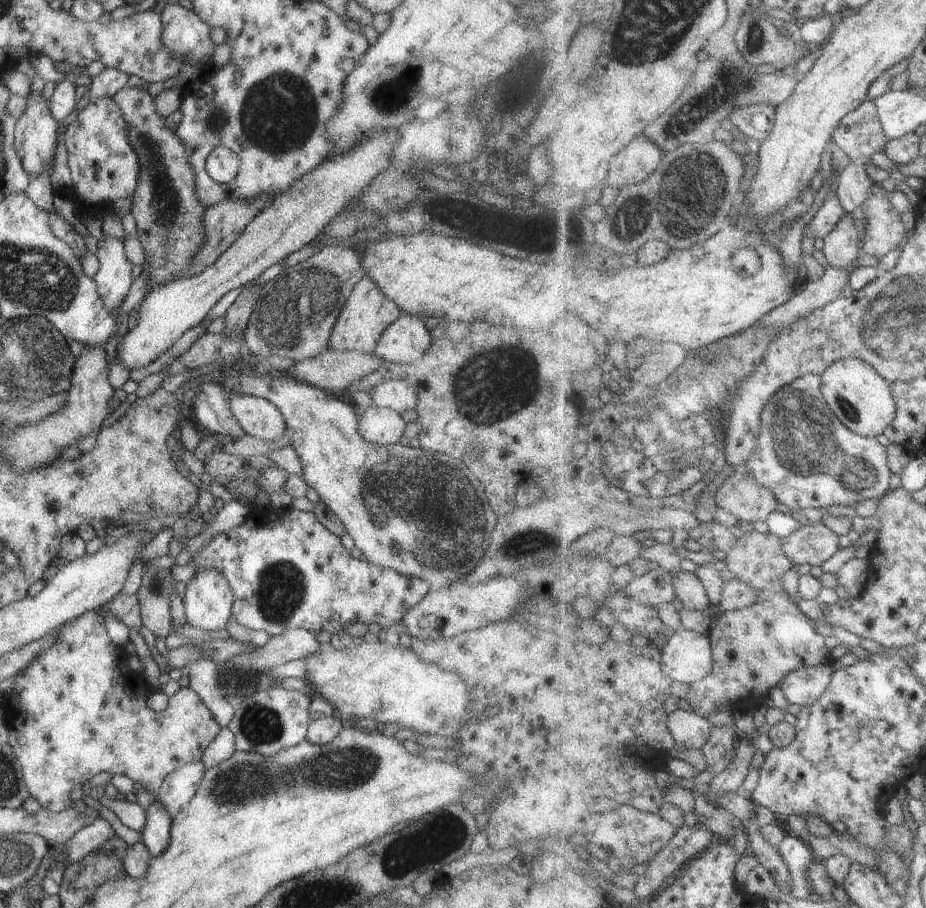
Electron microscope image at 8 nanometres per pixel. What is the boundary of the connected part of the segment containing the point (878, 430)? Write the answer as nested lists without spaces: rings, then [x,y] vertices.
[[[861,358],[839,360],[822,375],[822,378],[823,391],[828,404],[846,428],[850,428],[855,433],[868,438],[877,437],[880,434],[885,434],[886,429],[892,426],[897,419],[898,405],[897,397],[893,393],[893,385],[890,384],[889,380],[886,380],[885,376],[882,376],[882,373],[878,372],[877,368],[874,368],[873,364]]]

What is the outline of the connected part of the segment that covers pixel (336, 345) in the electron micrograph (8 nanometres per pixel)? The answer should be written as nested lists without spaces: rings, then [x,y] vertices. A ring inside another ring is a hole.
[[[364,276],[354,285],[350,296],[346,299],[340,315],[338,315],[338,320],[331,330],[328,346],[336,352],[372,353],[384,330],[402,313],[401,308],[393,300],[384,296],[370,277]]]

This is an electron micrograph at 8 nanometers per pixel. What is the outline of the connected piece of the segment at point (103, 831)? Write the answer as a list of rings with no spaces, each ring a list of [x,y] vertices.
[[[100,817],[92,824],[82,827],[72,838],[67,840],[67,856],[60,862],[68,863],[80,860],[85,854],[98,851],[101,846],[115,836],[114,828],[108,820]]]

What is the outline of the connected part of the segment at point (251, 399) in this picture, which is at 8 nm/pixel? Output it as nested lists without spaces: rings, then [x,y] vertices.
[[[234,394],[230,406],[235,419],[250,436],[260,440],[278,440],[286,431],[282,411],[264,397]]]

